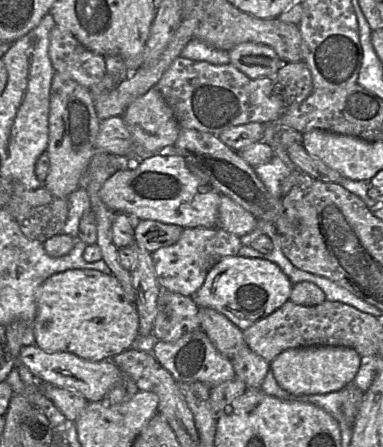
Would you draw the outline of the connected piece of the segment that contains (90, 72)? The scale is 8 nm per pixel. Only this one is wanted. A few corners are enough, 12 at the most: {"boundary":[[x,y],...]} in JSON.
{"boundary":[[57,24],[49,57],[56,72],[87,89],[107,73],[103,56]]}

